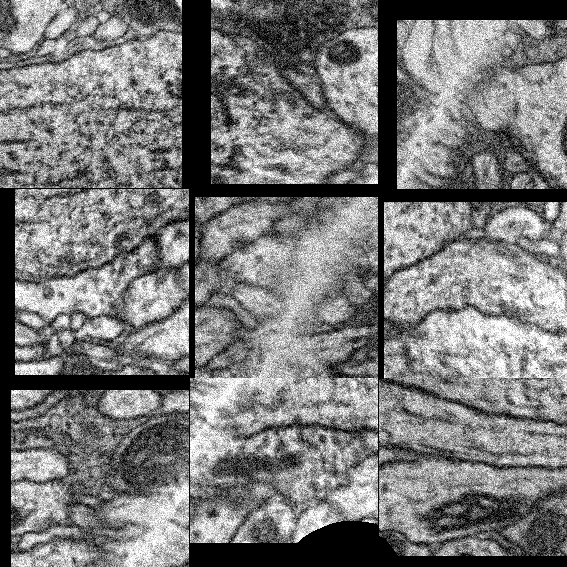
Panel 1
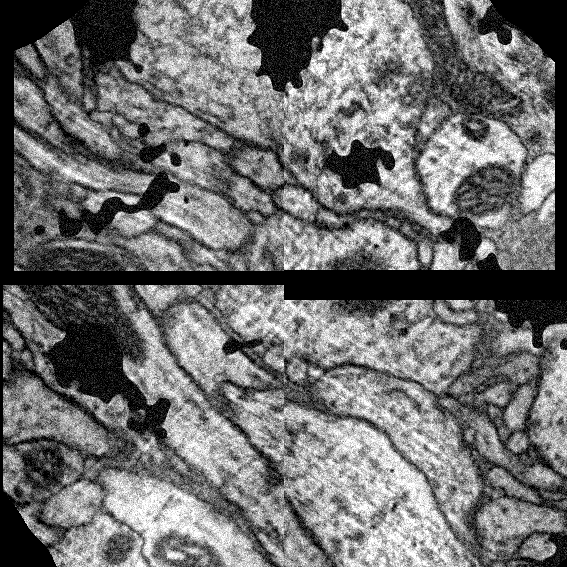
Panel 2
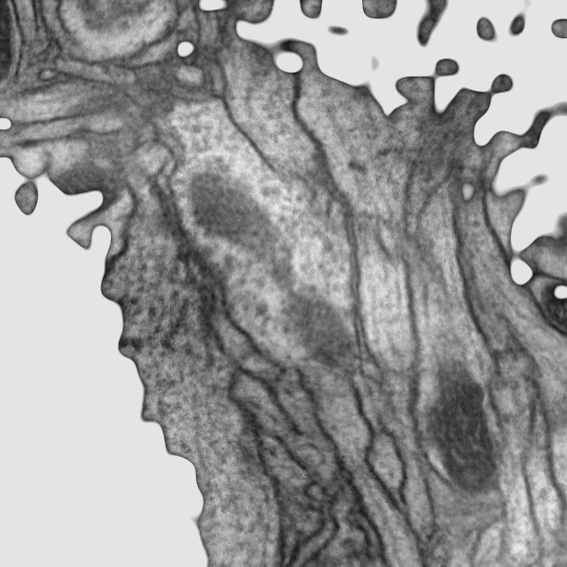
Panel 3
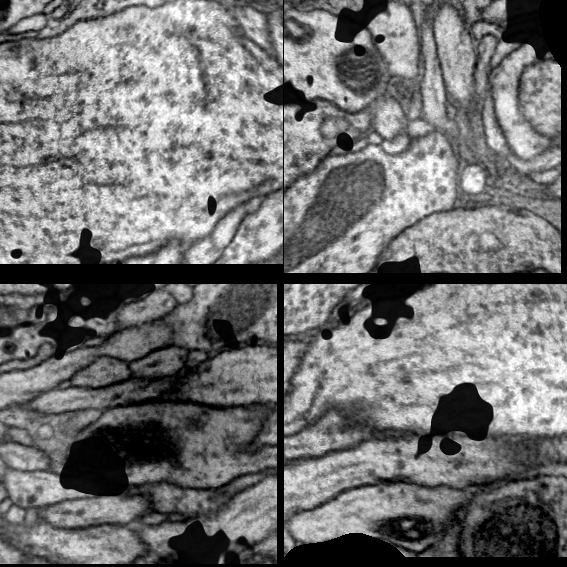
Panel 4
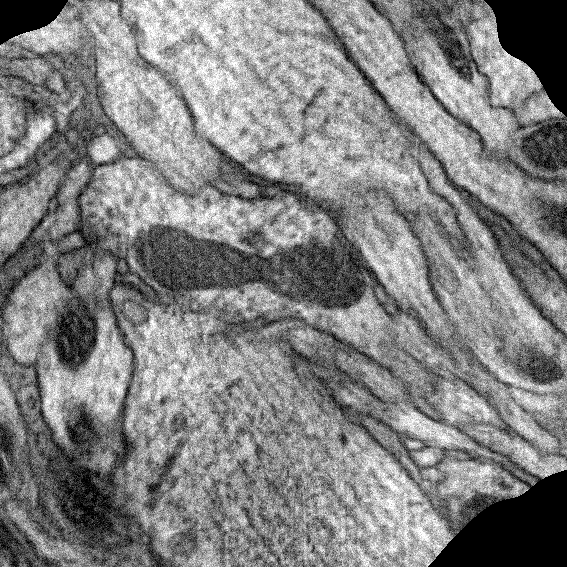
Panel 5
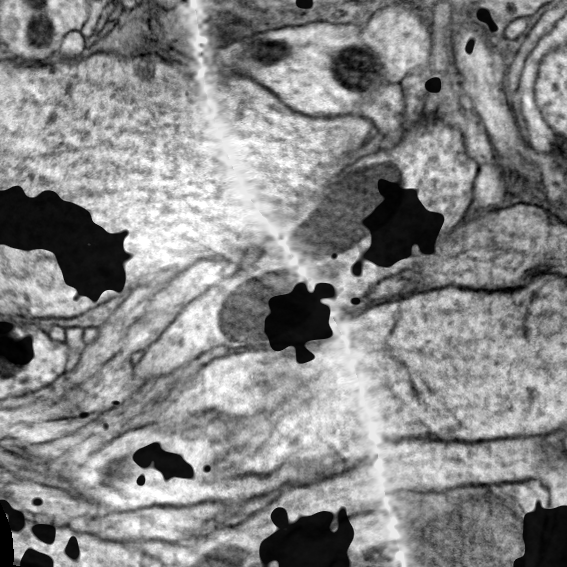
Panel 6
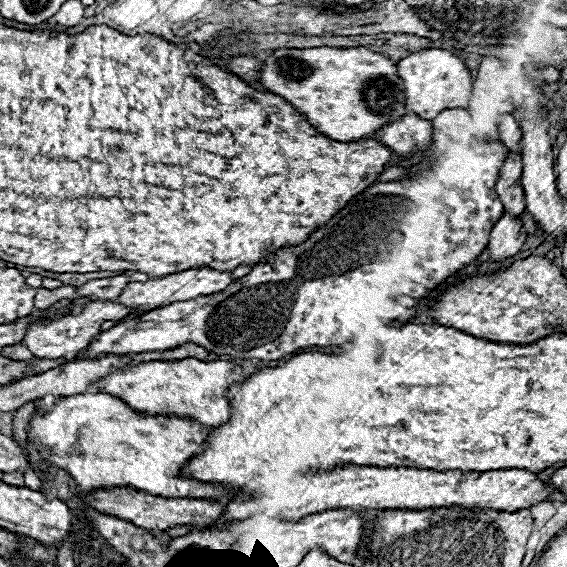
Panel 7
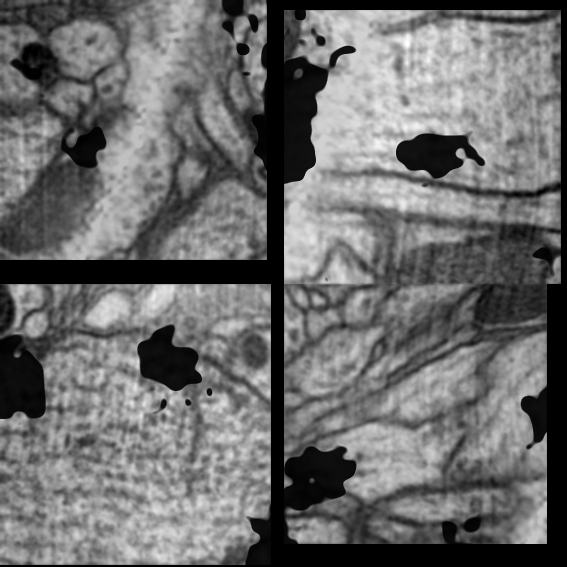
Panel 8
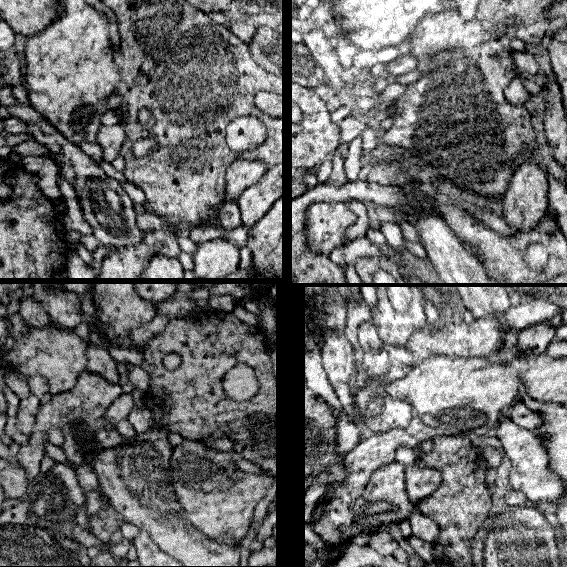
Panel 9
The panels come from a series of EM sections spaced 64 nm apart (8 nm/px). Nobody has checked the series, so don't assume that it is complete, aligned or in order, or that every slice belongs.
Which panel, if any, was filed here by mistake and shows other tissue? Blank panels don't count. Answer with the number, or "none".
9

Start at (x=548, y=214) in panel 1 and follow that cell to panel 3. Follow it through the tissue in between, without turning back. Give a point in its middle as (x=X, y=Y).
(x=185, y=18)

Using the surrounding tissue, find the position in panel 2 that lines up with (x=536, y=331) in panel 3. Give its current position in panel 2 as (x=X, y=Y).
(x=62, y=419)

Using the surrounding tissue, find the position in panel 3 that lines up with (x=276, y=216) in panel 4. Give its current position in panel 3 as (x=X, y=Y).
(x=238, y=286)

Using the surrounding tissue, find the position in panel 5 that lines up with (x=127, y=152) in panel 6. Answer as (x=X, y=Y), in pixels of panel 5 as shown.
(x=256, y=488)

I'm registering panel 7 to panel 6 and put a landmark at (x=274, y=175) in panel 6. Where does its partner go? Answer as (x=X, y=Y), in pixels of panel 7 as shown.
(x=291, y=196)

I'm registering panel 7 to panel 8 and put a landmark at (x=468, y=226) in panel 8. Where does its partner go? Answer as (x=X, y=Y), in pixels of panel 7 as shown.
(x=427, y=506)

